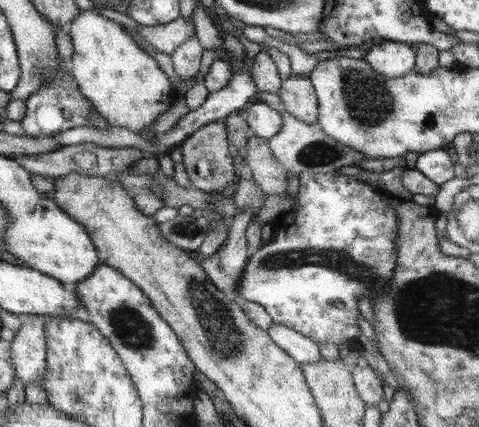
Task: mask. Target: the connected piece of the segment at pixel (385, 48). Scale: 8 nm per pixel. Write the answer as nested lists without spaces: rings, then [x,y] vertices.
[[[380,41],[368,50],[364,59],[382,78],[404,77],[414,68],[414,48],[403,42]]]

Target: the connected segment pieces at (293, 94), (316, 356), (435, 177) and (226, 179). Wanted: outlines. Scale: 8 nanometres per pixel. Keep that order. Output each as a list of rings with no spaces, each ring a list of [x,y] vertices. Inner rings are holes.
[[[292,74],[281,80],[277,95],[282,100],[284,108],[294,115],[294,118],[308,124],[317,122],[319,108],[314,85],[308,76]]]
[[[274,322],[267,331],[276,342],[276,345],[283,347],[301,365],[320,362],[323,359],[320,346],[311,338]]]
[[[443,148],[421,153],[415,170],[435,184],[443,185],[457,175],[458,167],[451,149]]]
[[[224,119],[204,124],[193,132],[182,144],[182,164],[190,177],[191,186],[204,192],[221,193],[236,180],[232,150]]]

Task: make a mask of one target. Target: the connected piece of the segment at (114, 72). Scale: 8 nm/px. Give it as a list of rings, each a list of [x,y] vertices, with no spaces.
[[[80,10],[68,27],[74,46],[70,70],[79,90],[91,100],[92,106],[108,124],[128,128],[144,141],[152,141],[157,134],[150,130],[150,126],[170,110],[170,104],[174,104],[174,90],[168,74],[138,46],[122,24],[107,19],[97,10]]]

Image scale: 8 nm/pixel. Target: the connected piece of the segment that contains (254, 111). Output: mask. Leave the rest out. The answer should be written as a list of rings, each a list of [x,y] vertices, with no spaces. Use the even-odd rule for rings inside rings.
[[[255,100],[244,111],[249,133],[264,139],[273,138],[282,128],[282,113],[268,104]]]

